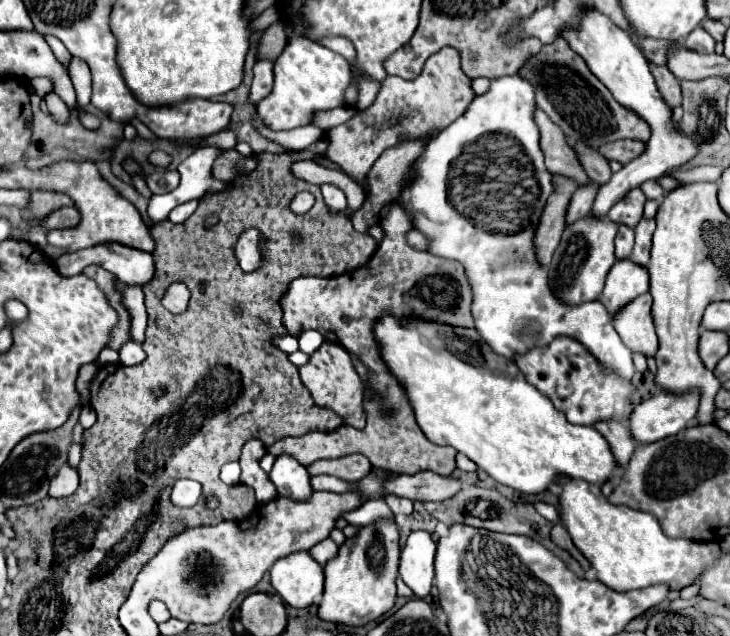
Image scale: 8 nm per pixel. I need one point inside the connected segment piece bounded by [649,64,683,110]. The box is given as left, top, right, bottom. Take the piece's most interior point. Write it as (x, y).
(668, 85)

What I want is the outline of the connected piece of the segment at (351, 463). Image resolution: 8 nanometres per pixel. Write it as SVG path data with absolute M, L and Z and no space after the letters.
M351 454L338 459L318 460L307 466L307 472L311 476L319 476L319 474L329 474L347 482L357 482L361 480L365 474L369 474L371 464L369 460L362 454Z

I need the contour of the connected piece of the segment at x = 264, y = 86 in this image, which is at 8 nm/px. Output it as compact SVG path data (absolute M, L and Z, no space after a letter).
M271 60L255 62L253 74L255 74L255 78L253 78L253 84L251 84L249 102L257 104L271 92L271 86L273 86L273 62Z

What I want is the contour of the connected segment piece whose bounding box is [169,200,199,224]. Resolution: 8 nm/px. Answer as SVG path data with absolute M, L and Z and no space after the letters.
M189 200L189 202L185 202L185 204L179 204L179 206L173 208L173 212L169 214L169 220L173 220L175 224L181 224L181 222L185 222L185 220L197 210L197 206L199 206L199 200Z

